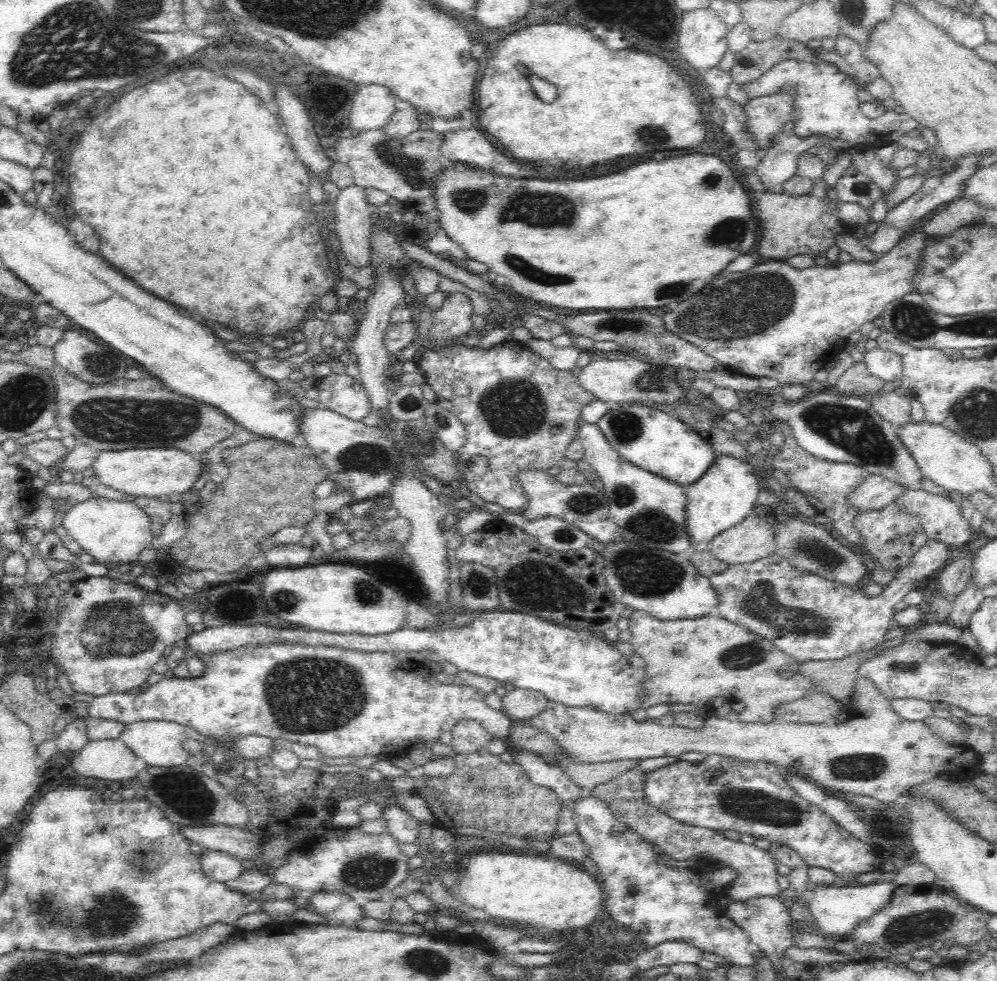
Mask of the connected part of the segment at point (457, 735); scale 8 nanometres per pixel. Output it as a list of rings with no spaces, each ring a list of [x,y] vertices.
[[[474,720],[459,722],[451,730],[452,740],[450,746],[453,754],[472,754],[477,750],[484,749],[485,746],[494,740],[490,733]]]

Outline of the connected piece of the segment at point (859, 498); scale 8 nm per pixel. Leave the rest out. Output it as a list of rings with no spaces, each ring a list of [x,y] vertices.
[[[865,474],[862,482],[846,496],[848,505],[858,511],[880,510],[892,503],[898,494],[904,493],[904,487],[880,475]]]

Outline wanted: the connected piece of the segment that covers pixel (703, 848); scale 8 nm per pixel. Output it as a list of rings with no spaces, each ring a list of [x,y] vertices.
[[[636,768],[626,771],[613,781],[596,787],[592,794],[609,806],[618,821],[638,834],[638,837],[642,837],[646,843],[650,843],[656,851],[669,858],[678,861],[698,861],[700,859],[701,861],[716,863],[716,865],[722,863],[724,868],[732,869],[736,873],[736,878],[726,886],[726,896],[730,903],[748,902],[748,900],[766,896],[777,897],[781,890],[777,884],[776,859],[773,849],[758,849],[753,844],[730,840],[724,837],[723,833],[690,826],[670,818],[666,813],[650,806],[645,799],[646,775],[647,769],[640,771]]]

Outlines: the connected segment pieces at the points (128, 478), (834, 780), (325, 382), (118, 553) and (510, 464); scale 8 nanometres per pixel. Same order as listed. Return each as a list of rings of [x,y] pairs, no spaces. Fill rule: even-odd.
[[[131,447],[129,450],[102,451],[90,467],[96,483],[122,494],[167,498],[171,494],[181,495],[192,489],[192,484],[200,474],[201,463],[204,463],[202,457],[194,457],[174,448]]]
[[[857,677],[851,692],[850,706],[846,706],[848,717],[842,723],[830,720],[822,724],[806,724],[806,722],[786,722],[780,720],[748,723],[738,719],[731,720],[719,716],[708,716],[704,724],[698,728],[683,726],[662,726],[655,720],[636,721],[626,714],[613,714],[596,710],[588,706],[576,707],[549,701],[546,708],[531,718],[534,726],[545,730],[574,760],[578,762],[614,762],[622,760],[647,761],[660,757],[678,757],[686,752],[720,755],[739,761],[766,762],[781,770],[793,769],[801,777],[831,788],[843,794],[860,794],[870,796],[880,802],[896,802],[902,792],[910,786],[924,784],[929,780],[952,774],[953,780],[972,782],[979,773],[980,754],[964,743],[946,742],[938,734],[934,734],[924,721],[912,722],[900,718],[882,691],[869,678]]]
[[[331,373],[316,381],[317,402],[352,421],[362,421],[371,410],[368,394],[358,380],[348,374]]]
[[[92,496],[86,502],[76,503],[76,506],[68,512],[62,525],[68,531],[68,535],[78,542],[82,550],[89,552],[94,557],[95,562],[109,565],[136,562],[138,554],[144,548],[150,548],[150,542],[154,538],[150,518],[145,514],[145,511],[134,504],[134,501],[116,501]]]
[[[504,340],[501,344],[494,345],[490,349],[470,349],[470,347],[457,342],[443,349],[438,349],[437,351],[421,351],[418,357],[415,359],[419,371],[426,377],[426,384],[430,385],[430,388],[434,390],[436,396],[439,400],[447,400],[454,405],[451,410],[452,413],[460,420],[460,423],[465,427],[466,431],[466,443],[462,446],[461,450],[458,450],[456,457],[458,458],[458,465],[461,467],[460,475],[461,479],[466,480],[468,488],[471,492],[476,493],[482,500],[486,502],[494,502],[499,504],[503,509],[508,508],[508,510],[522,510],[526,504],[526,493],[520,486],[520,483],[516,481],[516,474],[520,470],[543,470],[546,471],[549,468],[558,467],[560,461],[565,459],[568,446],[574,442],[577,438],[577,432],[579,431],[579,426],[582,425],[582,410],[586,409],[586,406],[590,406],[592,402],[596,402],[598,398],[594,397],[592,392],[584,389],[576,377],[574,377],[571,372],[559,372],[548,362],[543,359],[539,354],[533,353],[530,348],[522,345],[517,340]],[[456,378],[463,380],[468,387],[470,387],[470,395],[466,397],[454,396],[452,391],[452,383]],[[474,456],[485,456],[490,461],[489,469],[483,475],[475,475],[472,470],[466,468],[466,464],[470,458]]]

